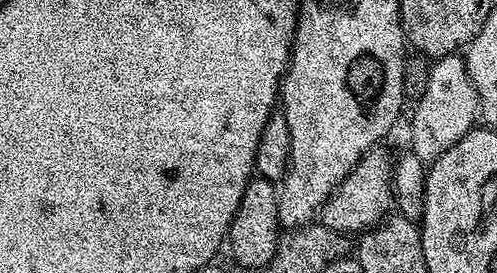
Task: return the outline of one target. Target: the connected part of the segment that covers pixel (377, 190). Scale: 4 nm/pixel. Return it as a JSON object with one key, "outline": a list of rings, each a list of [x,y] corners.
{"outline":[[[375,148],[364,155],[352,168],[352,172],[338,185],[320,215],[321,225],[332,228],[338,234],[358,236],[377,227],[387,217],[386,209],[392,206],[392,154],[383,148]]]}

